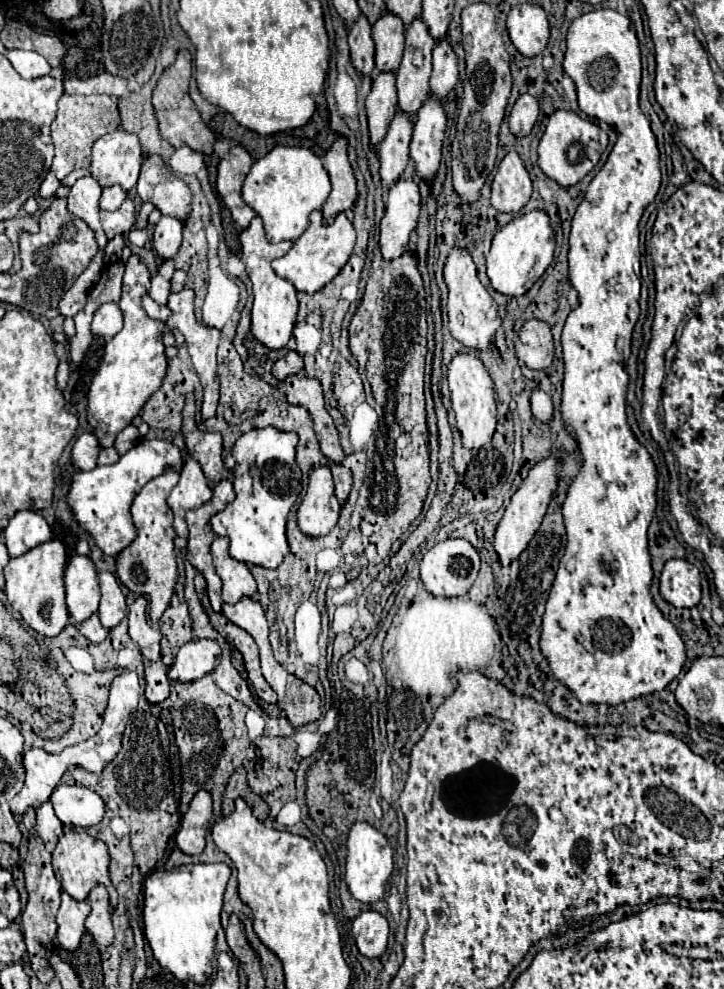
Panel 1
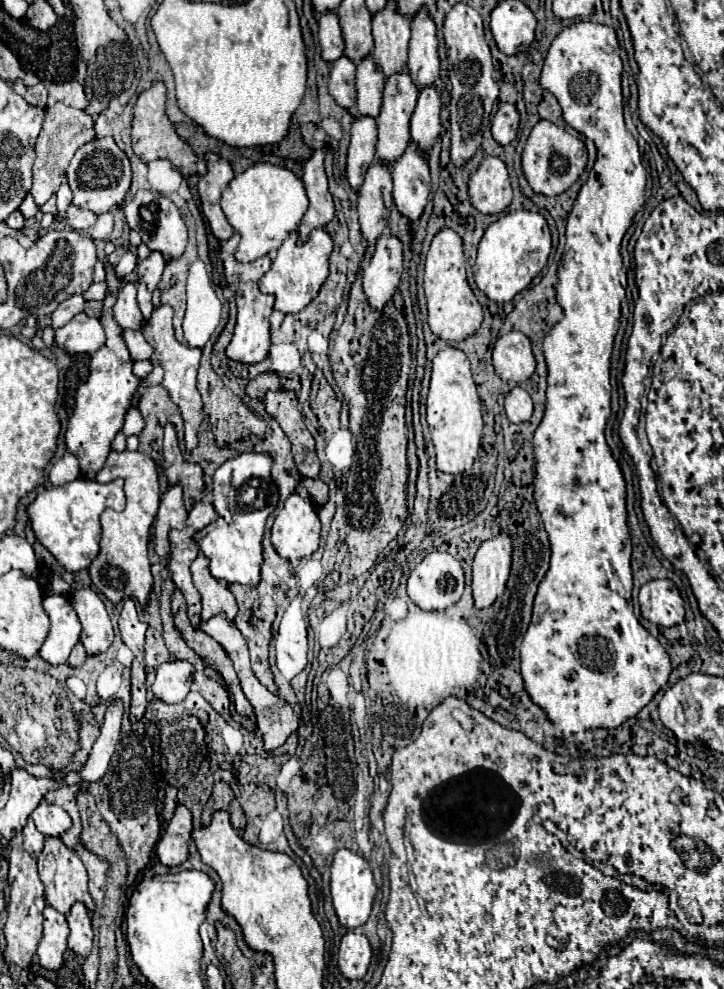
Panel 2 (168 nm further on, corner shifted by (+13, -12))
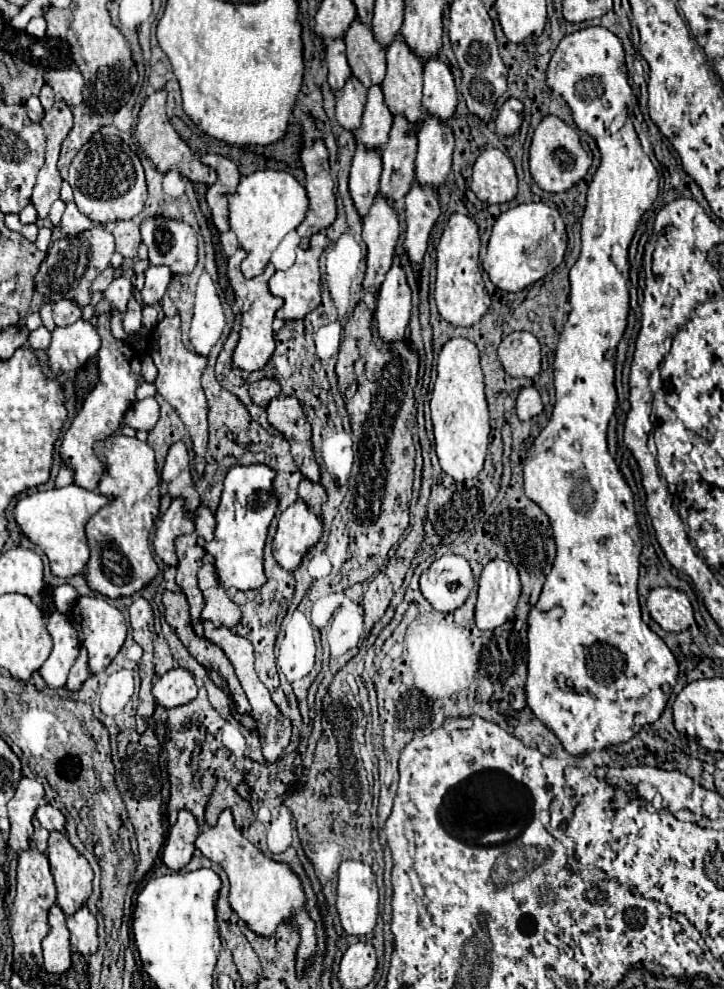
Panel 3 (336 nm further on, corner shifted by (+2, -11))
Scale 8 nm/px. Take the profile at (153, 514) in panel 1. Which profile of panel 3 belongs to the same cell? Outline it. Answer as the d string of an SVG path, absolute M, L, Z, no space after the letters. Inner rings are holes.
M111 435L103 441L97 441L93 445L95 457L105 465L105 475L101 477L99 483L103 483L105 495L113 495L113 501L107 503L99 513L95 513L87 525L87 545L91 551L91 557L85 567L85 577L87 585L111 599L117 597L131 597L137 593L141 587L145 587L155 575L157 575L157 563L151 555L149 549L149 533L155 525L157 513L159 513L159 475L157 475L157 465L155 465L155 453L151 453L151 447L137 437L125 437L125 435Z

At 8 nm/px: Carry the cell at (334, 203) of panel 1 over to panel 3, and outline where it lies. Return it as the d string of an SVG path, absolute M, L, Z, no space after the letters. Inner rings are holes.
M317 139L311 147L301 149L301 163L305 171L305 191L309 197L309 211L303 223L297 227L301 237L299 247L309 247L309 237L321 229L327 229L337 215L335 195L333 195L333 179L329 175L327 149L321 139Z

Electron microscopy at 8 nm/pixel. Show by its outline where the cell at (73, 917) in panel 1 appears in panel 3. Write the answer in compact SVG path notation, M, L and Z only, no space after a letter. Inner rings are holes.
M59 905L49 909L47 923L51 931L43 939L43 967L47 973L65 973L71 967L71 943L69 929L65 925L65 913Z

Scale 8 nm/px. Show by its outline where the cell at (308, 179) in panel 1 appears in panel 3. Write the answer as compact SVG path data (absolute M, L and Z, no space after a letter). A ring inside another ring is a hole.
M265 169L241 177L237 191L229 197L229 227L237 235L239 247L247 251L241 271L245 279L253 279L265 271L271 253L277 249L281 239L303 221L307 209L309 201L305 187L289 173Z

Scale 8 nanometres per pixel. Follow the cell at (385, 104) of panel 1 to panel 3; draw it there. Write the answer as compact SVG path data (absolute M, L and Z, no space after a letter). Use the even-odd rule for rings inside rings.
M357 149L353 155L351 175L349 175L349 193L359 217L369 213L377 193L381 177L381 153Z

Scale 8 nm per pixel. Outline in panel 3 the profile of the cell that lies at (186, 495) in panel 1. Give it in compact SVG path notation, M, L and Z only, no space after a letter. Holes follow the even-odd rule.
M171 501L169 509L163 513L163 517L155 523L155 539L153 539L153 547L155 553L161 557L161 561L165 565L175 567L177 565L177 555L173 553L173 541L179 535L187 535L193 533L195 525L191 519L183 517L183 501Z

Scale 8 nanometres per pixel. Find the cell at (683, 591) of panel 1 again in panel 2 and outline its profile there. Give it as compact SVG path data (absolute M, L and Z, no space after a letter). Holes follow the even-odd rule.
M650 580L640 588L638 594L640 612L652 624L662 628L684 622L684 602L672 580Z

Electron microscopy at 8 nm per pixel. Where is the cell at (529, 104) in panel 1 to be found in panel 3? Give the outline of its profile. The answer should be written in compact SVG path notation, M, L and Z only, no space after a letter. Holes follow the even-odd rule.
M507 99L495 119L495 127L497 127L497 135L499 137L507 137L513 135L523 123L523 103L519 99Z

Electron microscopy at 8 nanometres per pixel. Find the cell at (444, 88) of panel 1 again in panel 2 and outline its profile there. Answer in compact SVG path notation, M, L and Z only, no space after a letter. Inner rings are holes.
M424 86L418 96L416 110L412 114L410 130L412 130L412 140L428 152L430 146L434 144L436 136L440 134L440 94L434 86Z

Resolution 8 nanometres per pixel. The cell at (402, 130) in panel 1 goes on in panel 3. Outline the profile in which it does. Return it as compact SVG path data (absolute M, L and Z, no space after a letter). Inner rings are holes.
M377 197L375 205L369 209L367 217L363 219L363 241L367 245L367 271L365 271L365 279L363 279L363 289L373 293L373 297L377 297L381 283L383 283L383 279L385 279L389 267L391 267L397 239L399 239L397 213L391 205L387 205L387 201L383 197Z

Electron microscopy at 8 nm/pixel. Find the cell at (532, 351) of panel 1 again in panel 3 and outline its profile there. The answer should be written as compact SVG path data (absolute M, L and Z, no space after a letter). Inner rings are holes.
M515 331L503 337L497 353L511 377L535 377L541 369L541 345L533 333Z

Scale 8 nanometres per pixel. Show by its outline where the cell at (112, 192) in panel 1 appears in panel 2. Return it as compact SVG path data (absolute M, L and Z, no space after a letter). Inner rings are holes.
M70 206L68 208L68 224L74 228L74 230L86 230L90 228L94 222L96 222L96 214L90 212L90 210L84 210L84 208L78 208L78 206Z

